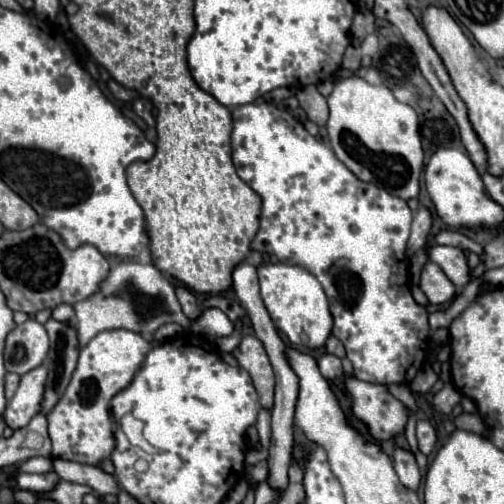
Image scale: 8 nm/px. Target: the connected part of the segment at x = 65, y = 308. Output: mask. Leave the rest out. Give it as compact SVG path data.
M61 304L57 306L53 312L51 312L51 318L53 320L59 320L59 322L65 322L65 320L71 320L75 314L73 314L73 308L69 304Z

